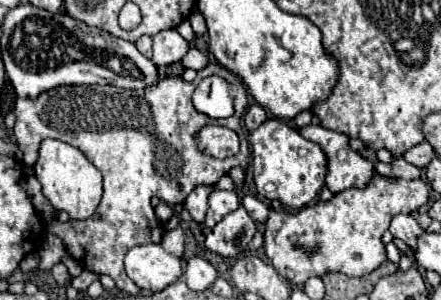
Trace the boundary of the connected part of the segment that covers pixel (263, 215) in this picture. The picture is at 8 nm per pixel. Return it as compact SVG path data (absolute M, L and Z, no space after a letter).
M245 195L245 197L243 197L243 207L247 209L247 213L251 215L253 221L257 221L257 223L265 223L265 221L267 221L269 207L267 207L263 201L259 201L257 197Z

